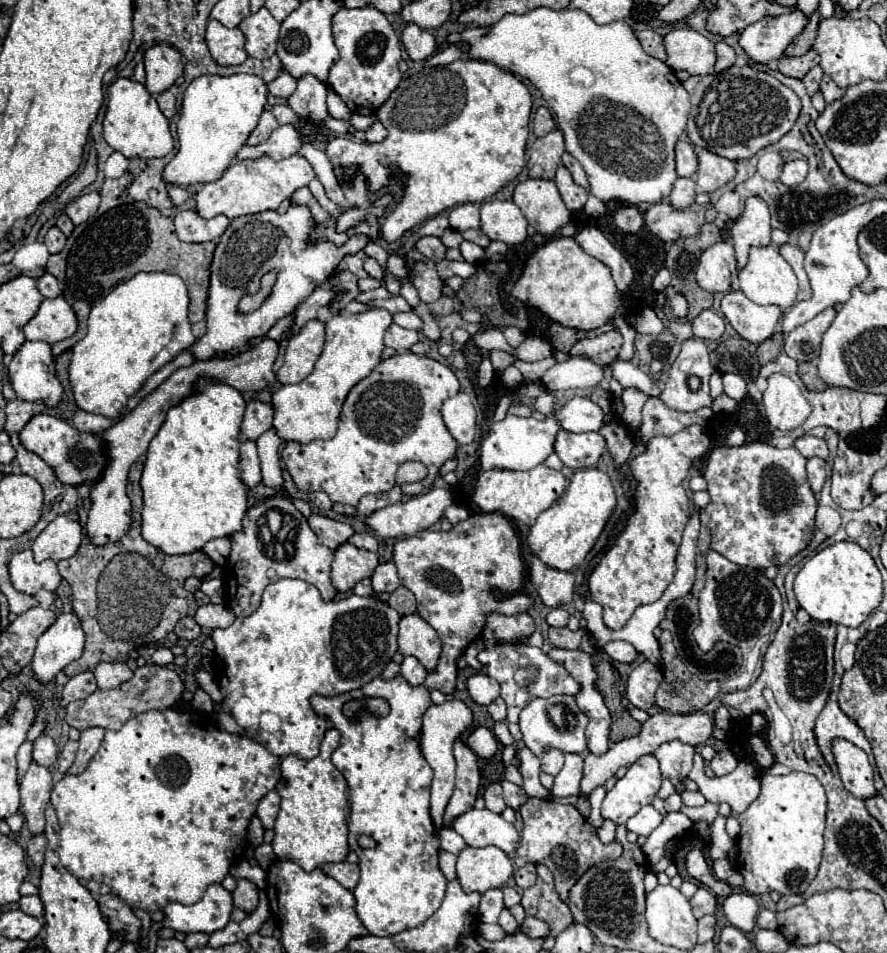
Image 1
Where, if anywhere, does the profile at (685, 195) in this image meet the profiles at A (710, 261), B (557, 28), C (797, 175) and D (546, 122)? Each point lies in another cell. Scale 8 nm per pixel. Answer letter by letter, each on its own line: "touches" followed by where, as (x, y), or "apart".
A: apart
B: touches (672, 185)
C: apart
D: apart

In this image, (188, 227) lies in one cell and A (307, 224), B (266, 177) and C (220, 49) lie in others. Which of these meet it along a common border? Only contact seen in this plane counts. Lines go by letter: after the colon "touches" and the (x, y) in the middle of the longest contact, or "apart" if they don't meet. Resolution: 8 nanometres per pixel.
A: touches (224, 231)
B: touches (212, 217)
C: apart

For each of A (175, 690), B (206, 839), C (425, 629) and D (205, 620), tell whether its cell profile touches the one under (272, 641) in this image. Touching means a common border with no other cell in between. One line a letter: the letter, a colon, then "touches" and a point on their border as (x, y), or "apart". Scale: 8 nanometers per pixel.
A: apart
B: touches (262, 746)
C: touches (397, 633)
D: touches (223, 627)

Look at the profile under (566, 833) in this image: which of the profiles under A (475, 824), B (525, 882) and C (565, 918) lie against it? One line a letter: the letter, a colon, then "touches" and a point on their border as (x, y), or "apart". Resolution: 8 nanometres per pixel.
A: touches (519, 842)
B: touches (525, 864)
C: touches (553, 881)

